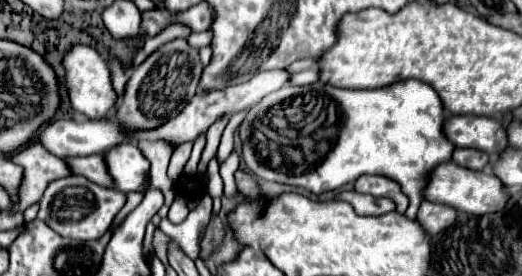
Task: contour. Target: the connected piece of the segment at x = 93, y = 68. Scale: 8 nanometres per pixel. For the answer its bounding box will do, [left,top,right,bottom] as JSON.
[63,44,117,120]

